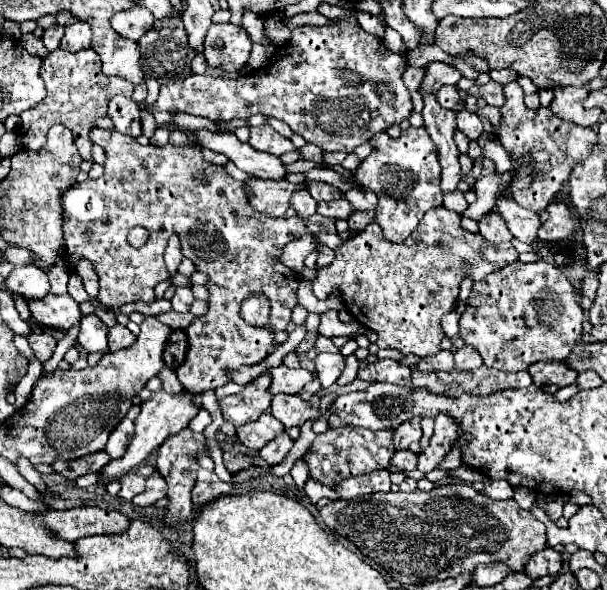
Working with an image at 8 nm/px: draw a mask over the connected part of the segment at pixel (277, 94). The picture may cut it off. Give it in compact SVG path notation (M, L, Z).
M339 16L331 26L299 26L293 30L291 40L281 46L269 60L269 64L245 78L213 78L213 76L189 76L187 80L161 86L155 110L181 110L187 114L203 116L209 120L233 120L249 118L251 114L275 116L301 134L307 142L319 146L325 152L341 150L353 152L359 142L369 140L371 134L381 132L393 124L401 124L413 112L413 102L401 74L405 72L405 56L385 48L383 40L367 34L355 18Z

